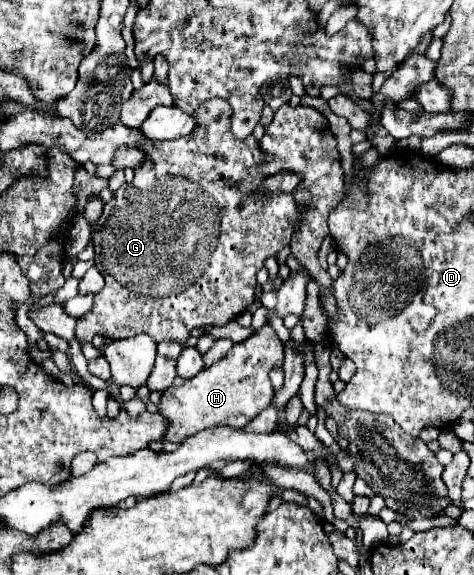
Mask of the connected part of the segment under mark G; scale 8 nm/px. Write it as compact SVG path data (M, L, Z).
M214 98L204 102L194 114L198 116L198 128L190 136L170 142L150 142L142 148L148 154L146 164L138 166L134 180L120 186L104 206L94 250L96 268L102 272L106 284L94 296L94 308L80 318L82 324L78 324L76 332L80 344L92 342L94 334L118 340L142 332L150 334L156 342L178 340L184 344L192 328L232 322L254 302L256 272L264 266L264 260L276 256L280 248L290 244L300 224L304 208L296 204L294 192L260 196L238 188L236 180L246 178L250 168L262 166L266 152L262 152L254 136L244 140L234 138L228 126L230 106Z

